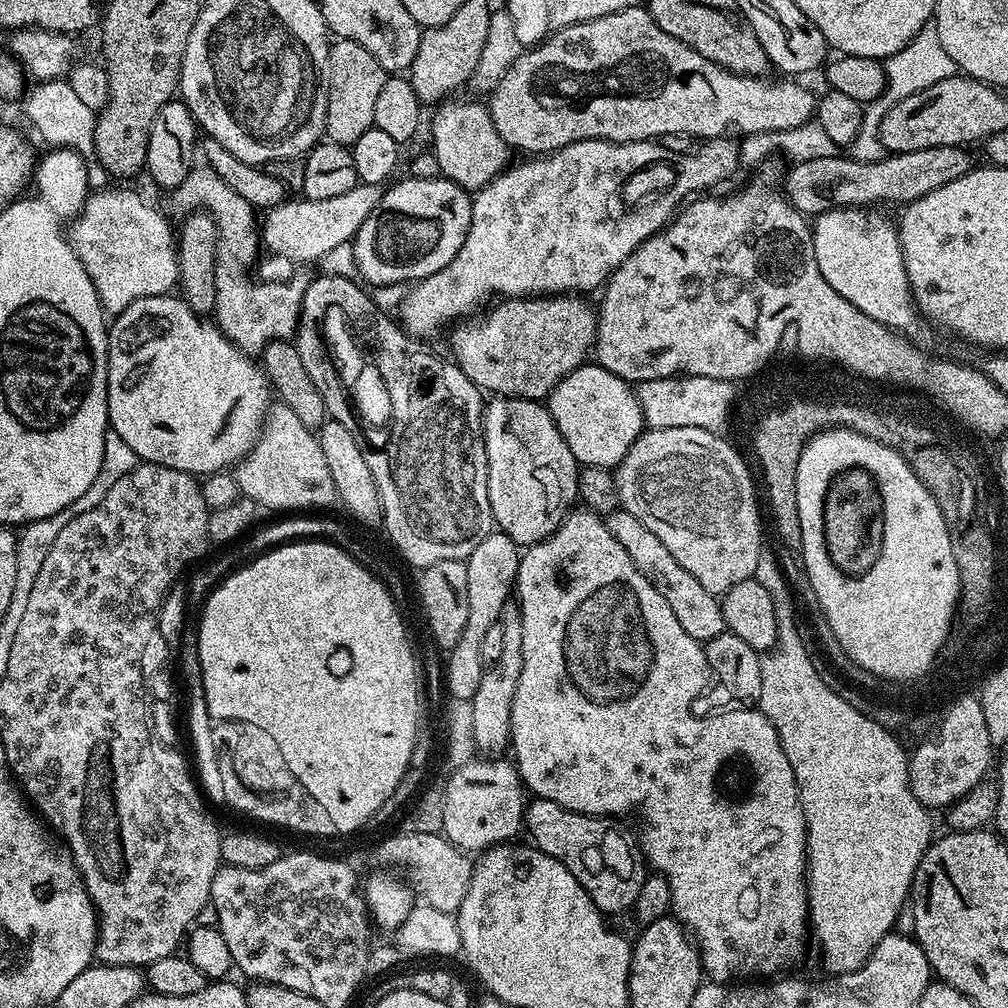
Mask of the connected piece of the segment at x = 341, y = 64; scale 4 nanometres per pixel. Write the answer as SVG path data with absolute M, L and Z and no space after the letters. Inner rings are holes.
M337 39L328 49L326 69L326 122L324 130L327 139L334 144L350 146L374 127L374 105L386 78L386 68L362 46L353 40Z

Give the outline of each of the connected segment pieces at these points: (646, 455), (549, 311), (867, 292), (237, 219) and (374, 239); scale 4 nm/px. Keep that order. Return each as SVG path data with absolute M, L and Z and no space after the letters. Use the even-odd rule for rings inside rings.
M694 426L648 428L640 433L634 446L630 446L626 458L622 458L622 462L617 464L614 469L619 507L625 512L634 514L634 518L638 518L638 522L642 522L642 526L646 526L646 530L650 530L650 534L656 535L658 542L662 542L662 546L666 546L666 550L670 550L670 554L674 554L678 566L682 566L682 570L694 574L694 578L698 578L702 590L712 593L717 598L723 597L724 593L729 592L734 586L738 586L738 582L753 579L760 557L765 551L764 536L760 533L760 508L756 505L756 488L752 485L752 476L748 473L743 458L723 440L724 438L723 435L707 432Z
M545 294L527 298L504 298L497 308L492 308L481 320L467 319L451 329L454 363L488 394L513 400L547 401L549 394L575 368L589 359L596 342L598 312L587 304L587 299L576 294Z
M859 207L834 208L821 212L811 225L814 258L818 262L818 270L822 270L822 278L836 290L850 306L856 306L874 322L882 322L882 326L894 329L901 334L912 334L916 328L918 309L912 296L912 287L904 269L900 233L897 225L892 224L876 210L861 210Z
M207 166L193 167L192 171L176 185L171 193L172 200L181 208L181 213L187 214L197 210L206 210L216 223L216 307L214 309L215 323L219 324L225 336L240 347L240 351L249 354L263 353L273 340L286 340L296 335L296 326L300 323L300 307L304 292L308 288L309 277L295 274L285 282L266 281L259 278L251 280L248 277L250 269L257 263L258 253L262 248L261 233L258 231L257 209L246 202L241 195L236 194L218 176L213 168Z
M442 175L405 179L397 179L391 185L393 188L383 193L350 244L357 270L372 286L404 286L438 274L456 257L458 250L462 250L462 242L466 242L470 230L472 196L469 189Z

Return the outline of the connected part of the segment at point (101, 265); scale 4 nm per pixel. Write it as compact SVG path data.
M109 187L107 190L96 190L89 195L84 201L84 205L76 213L71 221L70 227L70 243L74 254L78 258L78 262L82 262L82 266L86 266L86 274L90 274L90 282L94 282L94 290L100 299L100 305L105 310L105 313L115 314L126 310L126 306L130 306L130 302L138 302L138 298L146 298L147 296L163 296L171 293L177 287L180 278L180 267L176 261L176 246L177 241L174 239L174 228L168 225L168 220L155 208L152 204L147 204L142 197L136 192L131 192L128 188Z

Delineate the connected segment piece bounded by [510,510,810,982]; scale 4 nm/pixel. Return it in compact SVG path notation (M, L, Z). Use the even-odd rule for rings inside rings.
M589 510L569 511L564 521L558 526L558 530L554 530L554 534L550 534L542 542L537 544L529 544L523 549L520 557L520 565L518 566L518 574L516 575L516 586L514 589L515 603L520 605L520 617L522 618L522 678L518 678L518 690L514 690L514 706L510 710L510 726L512 727L512 739L510 741L510 752L514 757L516 769L520 771L520 778L524 782L525 789L533 797L541 800L549 800L550 802L558 802L558 806L562 806L571 812L578 814L586 814L587 816L607 816L609 818L628 818L631 812L637 812L640 815L640 828L638 827L638 843L640 851L644 854L647 867L653 873L659 874L666 878L666 882L670 886L670 898L672 899L671 915L684 925L685 929L694 937L694 943L700 950L702 957L702 968L705 973L708 972L713 981L716 982L740 982L745 978L756 978L761 972L761 977L768 978L771 972L780 974L787 964L792 964L804 952L804 939L810 936L810 921L808 919L808 823L804 820L802 814L802 806L800 805L800 791L796 785L794 778L794 770L790 766L790 762L786 758L786 754L782 750L782 742L778 738L778 734L774 730L774 726L766 719L763 712L753 710L748 706L736 706L731 710L733 712L720 712L717 716L695 716L692 713L692 703L696 700L696 695L704 688L704 676L709 675L708 663L706 662L706 654L704 653L704 644L701 641L690 638L690 634L686 634L686 630L682 630L682 622L678 622L678 618L674 614L674 610L670 610L670 602L666 602L666 598L662 598L662 594L658 594L658 590L654 587L642 573L636 569L634 562L630 558L630 554L626 554L626 550L622 550L618 538L614 538L614 534L610 534L607 523L597 513ZM735 756L741 756L748 763L748 768L752 771L752 785L748 788L748 796L744 796L741 800L727 800L726 797L720 796L720 792L716 789L716 779L720 776L720 771L724 768L727 760L732 760Z

